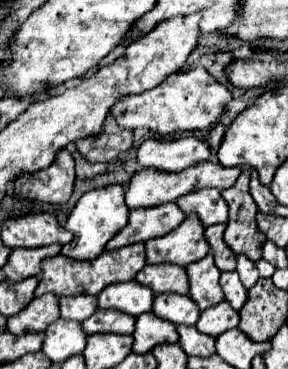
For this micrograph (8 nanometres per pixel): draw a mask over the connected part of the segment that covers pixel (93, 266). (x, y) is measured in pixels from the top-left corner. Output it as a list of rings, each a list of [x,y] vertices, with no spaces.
[[[144,243],[126,245],[116,251],[104,251],[100,257],[96,257],[92,261],[78,261],[78,259],[70,259],[64,255],[54,255],[42,263],[42,277],[40,277],[40,285],[36,287],[36,297],[44,295],[44,293],[54,293],[58,297],[80,295],[80,293],[98,295],[110,283],[132,281],[144,265],[146,265]]]

